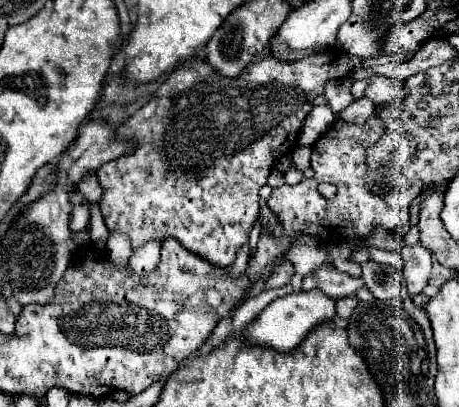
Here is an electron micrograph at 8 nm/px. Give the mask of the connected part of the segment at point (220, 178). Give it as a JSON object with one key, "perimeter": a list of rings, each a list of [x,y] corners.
{"perimeter":[[[334,46],[334,52],[330,48],[296,62],[264,56],[246,66],[236,78],[226,78],[214,72],[206,58],[194,56],[186,60],[166,78],[150,102],[118,128],[120,136],[138,140],[138,150],[130,156],[110,160],[96,170],[102,186],[100,210],[104,224],[110,232],[128,234],[134,248],[150,240],[174,236],[184,248],[206,258],[210,264],[228,268],[236,260],[238,248],[248,242],[248,234],[258,218],[258,190],[266,184],[274,162],[296,148],[304,118],[314,108],[312,100],[324,94],[324,86],[330,80],[346,78],[360,62],[362,58]]]}

